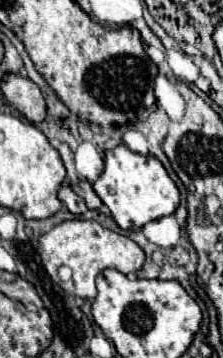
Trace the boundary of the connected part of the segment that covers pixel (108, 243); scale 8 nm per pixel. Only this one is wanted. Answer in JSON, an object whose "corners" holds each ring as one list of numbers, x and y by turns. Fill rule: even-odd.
{"corners":[[83,219,63,221,61,225,55,225,49,233,45,233,41,237,39,251,41,251,43,267,47,269,49,277,57,285,61,285,61,289,65,293,87,299,87,301,95,299,95,277,99,275,99,271,117,269,117,271,129,275,129,273,137,273,145,263,145,253,133,239,119,235,111,229,105,229,97,221,83,221],[61,265,67,265,73,271,73,277,67,283,63,283,57,277,57,269]]}

